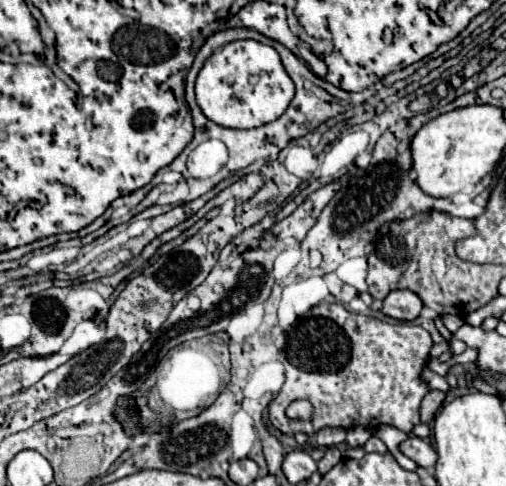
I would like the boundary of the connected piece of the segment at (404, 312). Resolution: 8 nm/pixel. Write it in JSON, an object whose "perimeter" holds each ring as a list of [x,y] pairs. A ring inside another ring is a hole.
{"perimeter":[[[391,291],[383,301],[383,313],[399,321],[417,319],[421,309],[423,309],[423,301],[413,291]]]}

